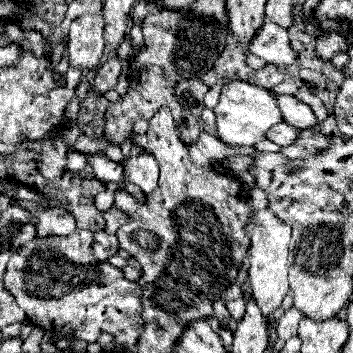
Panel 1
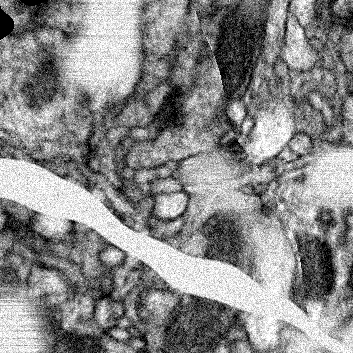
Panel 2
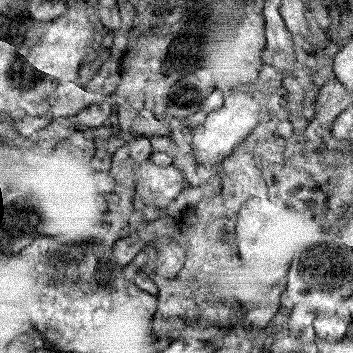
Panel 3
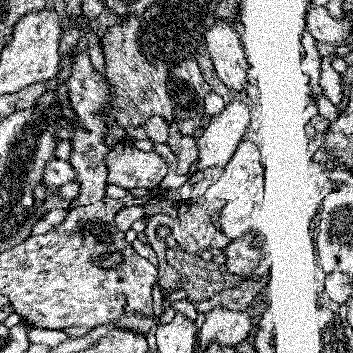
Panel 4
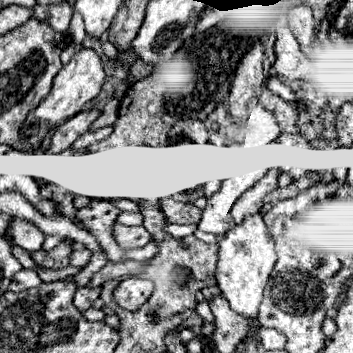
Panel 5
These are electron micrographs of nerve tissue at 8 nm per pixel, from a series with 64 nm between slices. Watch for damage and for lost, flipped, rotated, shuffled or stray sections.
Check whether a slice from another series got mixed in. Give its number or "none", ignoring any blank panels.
none

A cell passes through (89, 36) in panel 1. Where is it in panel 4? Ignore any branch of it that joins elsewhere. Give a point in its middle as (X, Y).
(33, 55)

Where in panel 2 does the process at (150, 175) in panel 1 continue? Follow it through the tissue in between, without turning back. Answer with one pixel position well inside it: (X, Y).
(171, 205)

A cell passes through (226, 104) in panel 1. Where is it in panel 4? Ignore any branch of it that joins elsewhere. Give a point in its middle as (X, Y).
(224, 136)

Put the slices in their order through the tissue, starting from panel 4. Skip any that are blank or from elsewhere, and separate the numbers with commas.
4, 3, 5, 2, 1

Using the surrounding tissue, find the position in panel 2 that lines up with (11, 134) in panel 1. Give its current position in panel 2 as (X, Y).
(41, 150)

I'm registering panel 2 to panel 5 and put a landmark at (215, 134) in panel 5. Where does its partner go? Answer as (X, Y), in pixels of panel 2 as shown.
(253, 107)

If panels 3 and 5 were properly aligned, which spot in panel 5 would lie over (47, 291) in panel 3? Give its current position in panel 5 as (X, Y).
(7, 345)

